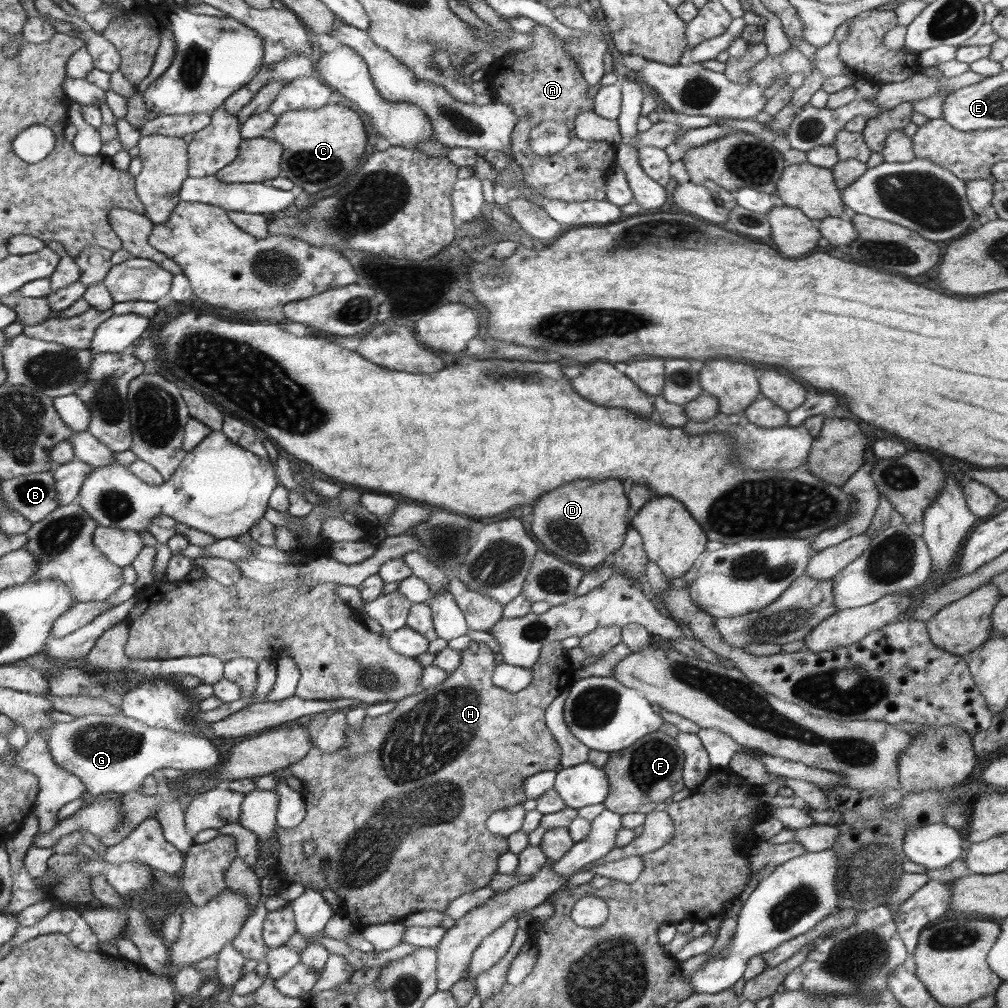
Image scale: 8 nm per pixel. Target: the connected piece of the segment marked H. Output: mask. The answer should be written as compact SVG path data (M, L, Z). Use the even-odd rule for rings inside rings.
M554 641L542 647L538 660L532 666L532 682L520 692L508 692L504 688L494 686L492 675L496 668L495 645L474 642L461 650L462 659L458 668L451 672L442 684L434 688L428 688L421 693L406 696L396 703L396 707L382 716L368 716L362 719L360 729L346 727L347 746L343 746L335 752L326 753L317 748L314 738L310 737L308 753L298 762L290 764L287 769L290 774L297 777L303 783L302 794L305 798L304 821L294 828L276 827L280 843L280 854L278 856L278 868L280 868L283 883L292 883L302 888L312 890L330 889L338 898L342 898L340 915L348 918L357 930L362 930L372 924L386 924L387 922L400 923L409 914L422 910L446 910L452 900L458 896L468 894L474 890L489 886L492 878L499 868L501 855L510 852L507 837L500 837L487 829L488 818L497 811L511 807L523 806L529 798L524 793L526 778L538 772L555 770L561 764L561 748L554 735L548 730L545 723L545 710L550 703L568 688L573 682L574 669L569 661L567 649L561 641ZM304 842L310 842L314 846L314 853L310 857L304 855Z

